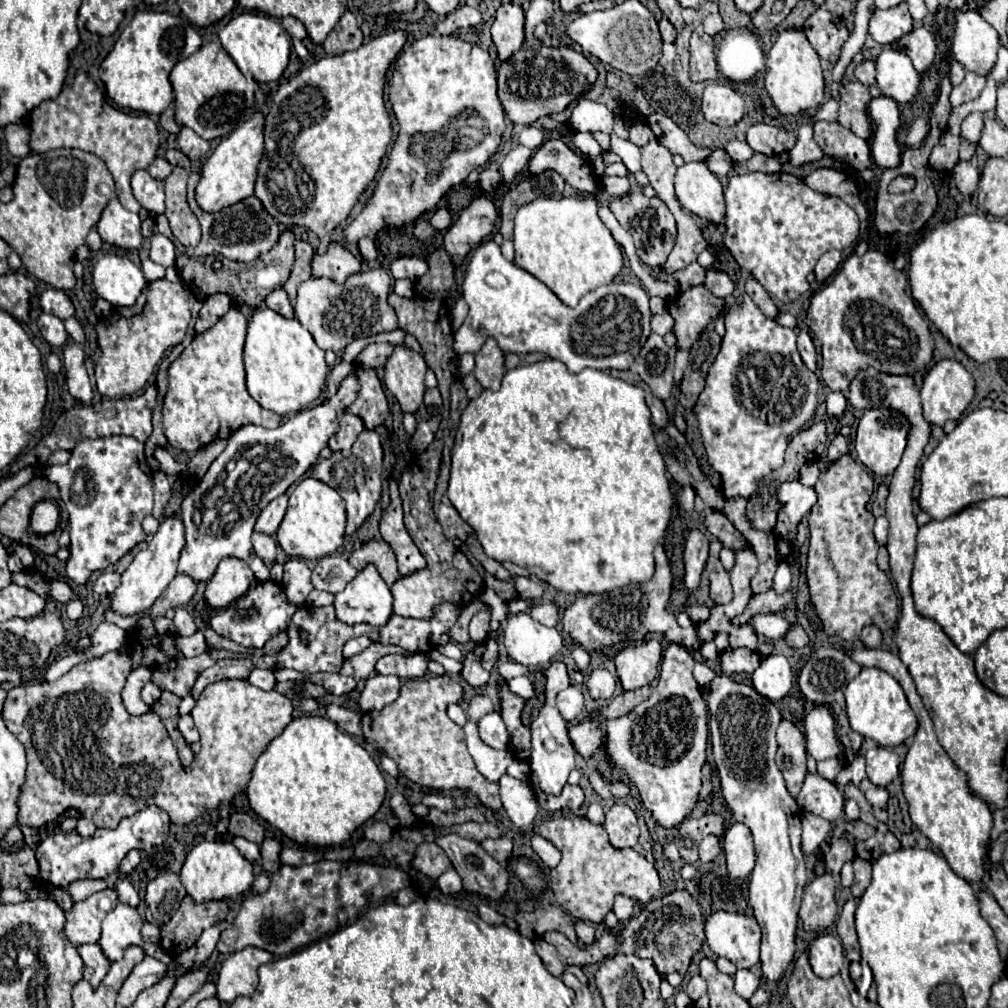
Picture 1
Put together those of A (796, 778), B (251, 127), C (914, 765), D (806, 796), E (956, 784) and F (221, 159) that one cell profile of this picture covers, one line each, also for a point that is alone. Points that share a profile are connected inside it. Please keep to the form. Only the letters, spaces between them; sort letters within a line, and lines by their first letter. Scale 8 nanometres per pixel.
A
B F
C E
D

